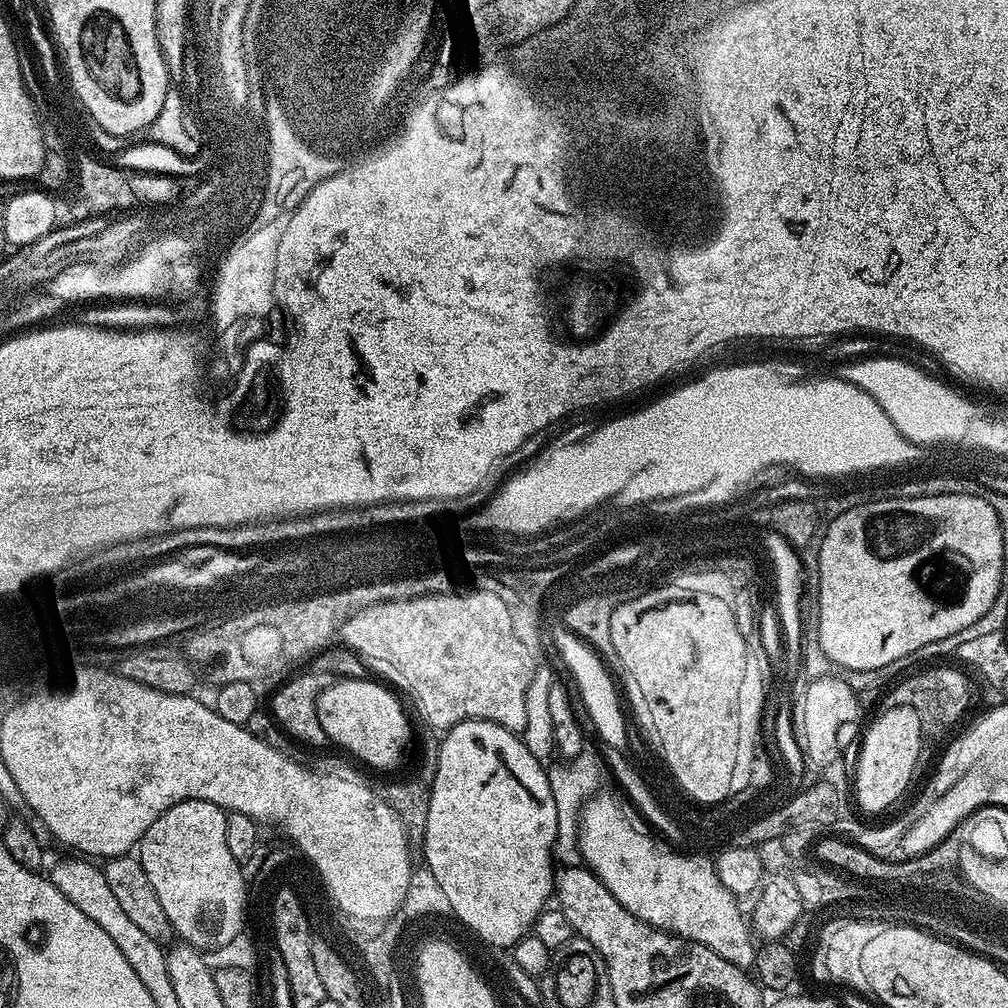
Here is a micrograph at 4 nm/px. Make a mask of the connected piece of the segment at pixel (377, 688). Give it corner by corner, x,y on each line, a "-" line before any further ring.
372,678
337,680
329,683
318,698
318,722
322,722
322,730
333,745
345,748
372,768
392,768
403,758
408,744
408,720
395,695
395,691

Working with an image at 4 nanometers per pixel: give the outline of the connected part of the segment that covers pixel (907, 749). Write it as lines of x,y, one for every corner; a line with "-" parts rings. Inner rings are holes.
889,708
881,713
869,726
856,760
854,800
864,812
886,811
907,790
920,760
920,715
912,708

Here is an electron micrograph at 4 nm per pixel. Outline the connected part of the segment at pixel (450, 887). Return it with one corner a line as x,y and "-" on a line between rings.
459,720
454,727
443,733
436,754
436,777
430,798
428,821
422,833
424,839
424,860
427,869
432,872
443,893
450,900
451,915
457,916
476,936
481,936
488,944
500,950
511,949
523,936
533,931
536,919
549,907
550,897
554,892
554,849
558,834
558,806
554,806
554,794
550,790
548,773
545,765
530,754
519,735
489,720

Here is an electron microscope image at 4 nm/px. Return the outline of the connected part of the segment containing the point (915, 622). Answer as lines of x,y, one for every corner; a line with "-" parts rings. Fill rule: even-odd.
958,490
954,494
918,498
910,498
907,494
894,498
870,498
864,505
854,506
852,510
834,518
832,523
823,529
819,542
820,553
816,556
816,572
820,575
820,617
816,620
816,632
820,635
819,651
828,656
840,670
878,670
882,666
890,666
890,662
895,662
898,658
912,656
914,650
922,650
922,646
938,642
938,638
947,638
950,634
956,634
966,626
973,625
994,605
994,600
1002,589
1000,579
1004,576
1006,537
1002,534
1000,519
991,499
983,495
972,495

